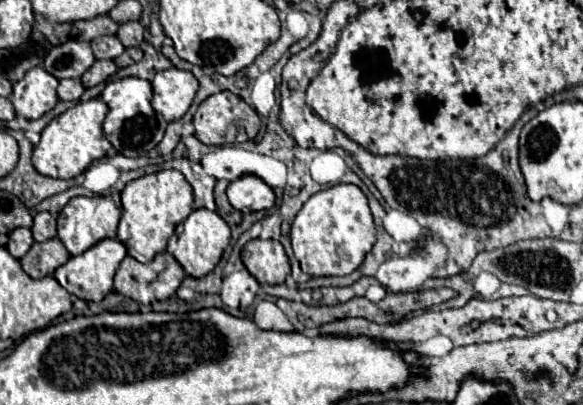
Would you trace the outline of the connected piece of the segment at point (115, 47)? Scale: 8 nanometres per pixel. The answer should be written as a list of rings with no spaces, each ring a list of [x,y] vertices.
[[[116,35],[96,37],[92,41],[92,49],[94,49],[96,59],[116,59],[118,55],[124,53],[124,45],[120,43],[120,39]]]

